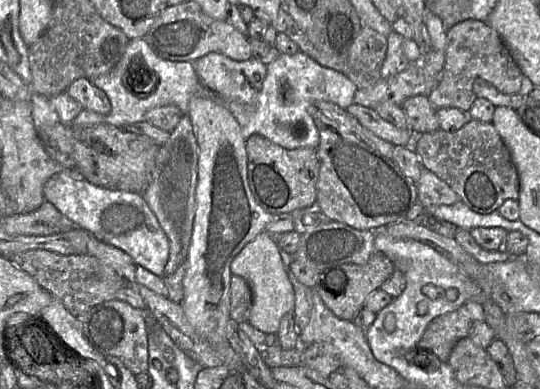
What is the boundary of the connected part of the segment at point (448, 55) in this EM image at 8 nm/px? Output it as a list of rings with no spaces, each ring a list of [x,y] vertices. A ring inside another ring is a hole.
[[[469,19],[458,23],[448,29],[447,46],[440,50],[432,48],[428,53],[423,54],[421,60],[425,71],[437,79],[436,87],[429,93],[430,103],[438,110],[440,108],[459,108],[468,112],[476,99],[472,91],[472,83],[476,79],[482,79],[505,94],[519,94],[524,74],[513,60],[506,44],[501,36],[489,25],[487,21]]]

